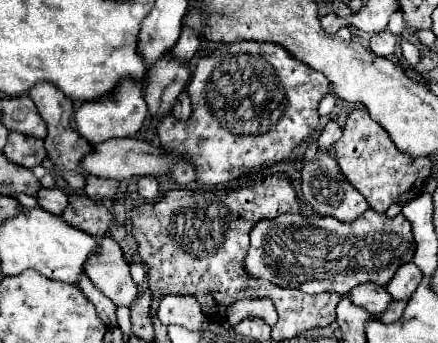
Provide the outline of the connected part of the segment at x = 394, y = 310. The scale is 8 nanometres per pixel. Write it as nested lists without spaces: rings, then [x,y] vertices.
[[[391,301],[389,307],[387,307],[387,311],[381,317],[377,317],[377,319],[383,321],[383,323],[393,323],[395,319],[401,319],[405,305],[407,305],[407,301]]]

